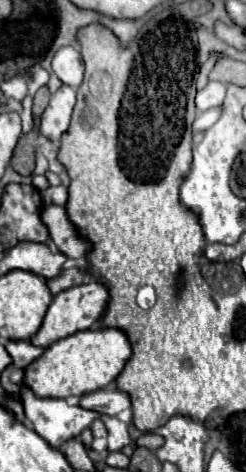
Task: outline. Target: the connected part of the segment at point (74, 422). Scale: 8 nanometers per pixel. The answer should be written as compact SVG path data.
M22 388L22 406L34 432L54 446L62 446L98 418L96 412L72 406L66 400L36 398L28 388Z

